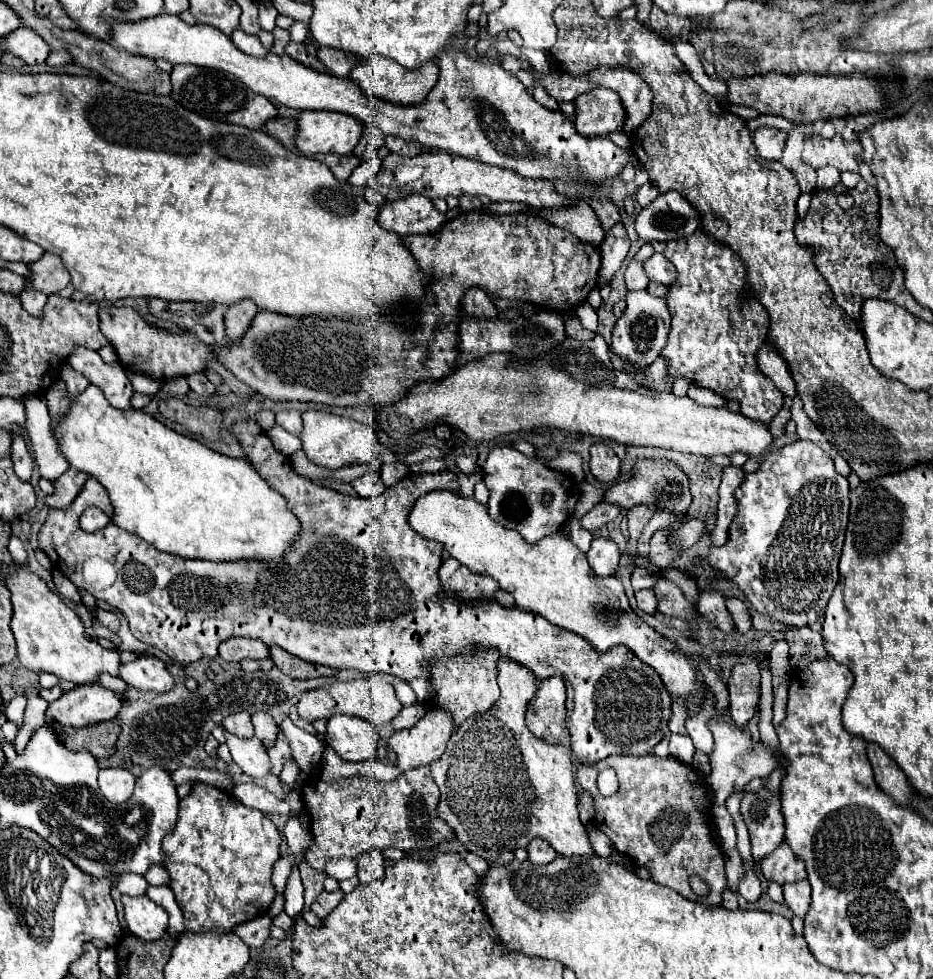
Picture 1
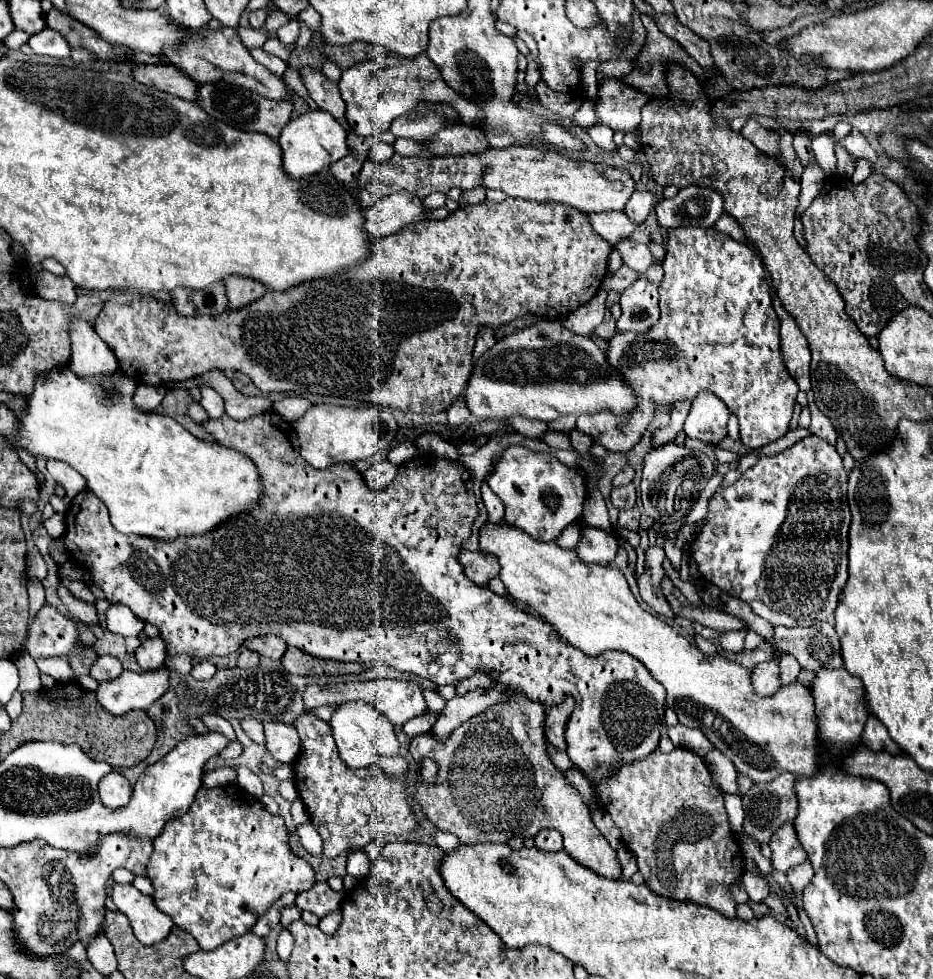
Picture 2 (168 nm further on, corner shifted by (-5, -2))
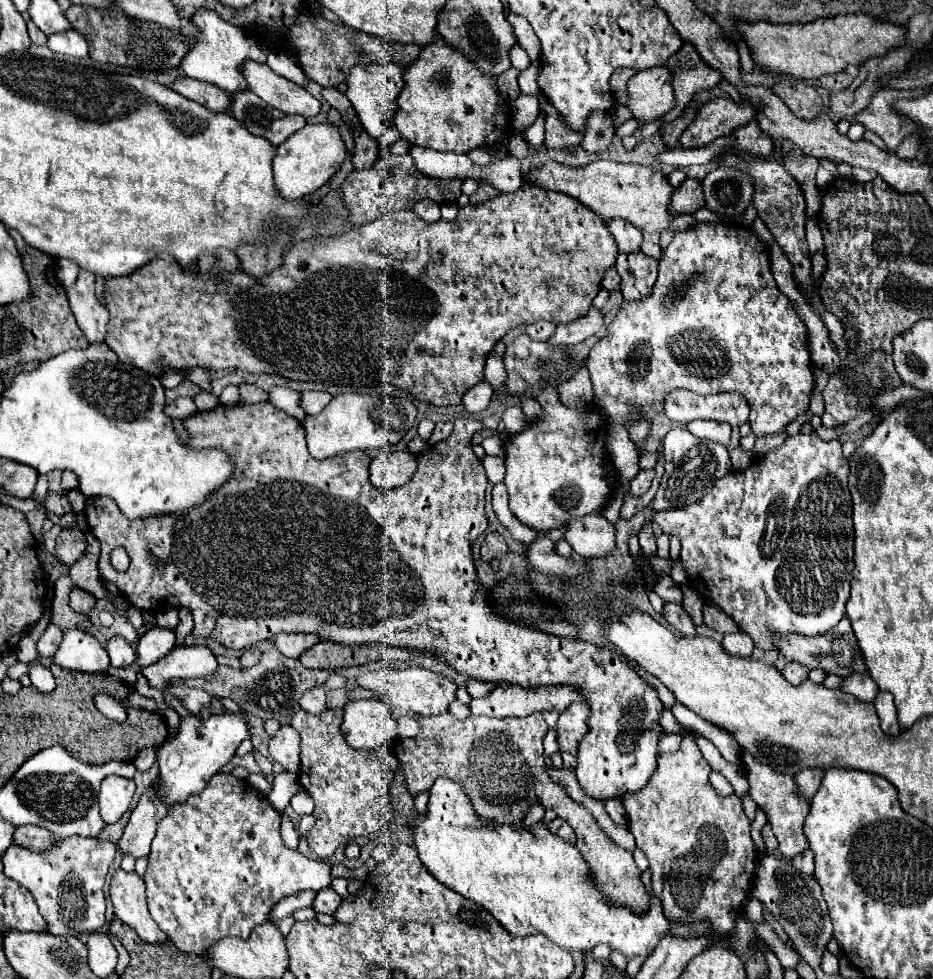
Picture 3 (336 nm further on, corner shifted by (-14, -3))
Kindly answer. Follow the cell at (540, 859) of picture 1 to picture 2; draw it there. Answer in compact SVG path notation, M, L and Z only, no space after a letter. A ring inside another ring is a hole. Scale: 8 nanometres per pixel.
M543 829L543 831L539 831L537 837L535 837L535 847L543 849L543 851L549 851L549 853L561 851L563 843L561 843L559 831L555 831L555 829Z

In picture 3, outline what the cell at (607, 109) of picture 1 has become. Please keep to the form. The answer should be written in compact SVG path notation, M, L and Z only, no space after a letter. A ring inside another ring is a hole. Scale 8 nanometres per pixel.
M666 66L636 72L628 80L628 108L638 122L652 122L676 106L672 72Z

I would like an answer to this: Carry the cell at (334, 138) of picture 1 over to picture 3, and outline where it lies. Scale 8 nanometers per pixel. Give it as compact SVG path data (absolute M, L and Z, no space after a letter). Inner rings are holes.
M306 124L302 130L292 134L284 144L276 148L276 156L272 160L274 184L284 200L302 200L304 196L324 186L340 168L344 158L346 158L346 146L336 126Z

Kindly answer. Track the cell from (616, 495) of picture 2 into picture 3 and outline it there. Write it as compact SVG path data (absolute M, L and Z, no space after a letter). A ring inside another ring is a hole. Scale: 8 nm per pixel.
M640 470L640 474L630 482L630 492L642 496L650 488L652 478L654 478L654 470Z

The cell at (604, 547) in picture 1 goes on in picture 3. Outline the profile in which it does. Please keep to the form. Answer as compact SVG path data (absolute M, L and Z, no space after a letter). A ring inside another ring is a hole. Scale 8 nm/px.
M586 514L584 518L572 518L564 524L564 540L570 542L576 554L582 558L606 556L614 548L614 526L600 514Z

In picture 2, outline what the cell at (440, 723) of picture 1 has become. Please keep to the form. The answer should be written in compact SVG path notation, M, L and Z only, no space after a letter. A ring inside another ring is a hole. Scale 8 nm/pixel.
M475 689L467 695L457 695L457 697L453 697L451 701L445 703L445 709L439 713L439 717L437 717L437 721L431 729L431 735L435 739L447 741L447 737L457 727L461 727L465 721L483 713L487 707L491 707L493 703L503 701L503 699L505 697L499 693L499 689L489 689L489 691Z

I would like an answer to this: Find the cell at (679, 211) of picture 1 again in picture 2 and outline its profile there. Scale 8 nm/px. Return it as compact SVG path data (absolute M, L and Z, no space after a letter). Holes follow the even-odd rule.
M689 185L681 189L673 199L663 199L655 207L657 225L665 231L685 225L713 227L723 213L723 199L709 187Z

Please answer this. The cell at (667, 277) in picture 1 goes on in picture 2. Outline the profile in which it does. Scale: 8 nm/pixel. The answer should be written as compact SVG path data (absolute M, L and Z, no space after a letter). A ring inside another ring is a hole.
M631 239L619 243L619 245L617 245L617 251L619 251L623 263L625 263L627 267L639 271L639 273L645 273L651 265L657 263L657 261L653 259L653 255L651 255L651 251L649 251L647 245L633 243Z

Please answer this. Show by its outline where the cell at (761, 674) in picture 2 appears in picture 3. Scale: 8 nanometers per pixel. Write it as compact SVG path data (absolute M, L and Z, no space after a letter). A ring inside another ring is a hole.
M788 662L788 666L782 670L782 676L792 684L792 686L798 686L800 682L808 680L808 668L806 666L800 666L800 662Z

